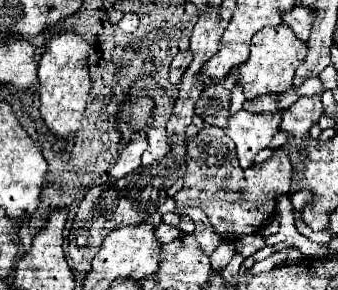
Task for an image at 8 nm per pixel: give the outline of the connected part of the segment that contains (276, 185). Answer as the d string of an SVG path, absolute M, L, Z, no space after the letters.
M203 127L187 145L187 175L183 175L183 181L183 189L173 197L177 207L201 209L223 241L237 241L243 235L261 233L265 221L273 217L277 197L289 191L291 163L283 151L274 149L269 161L241 169L231 137L219 127Z

